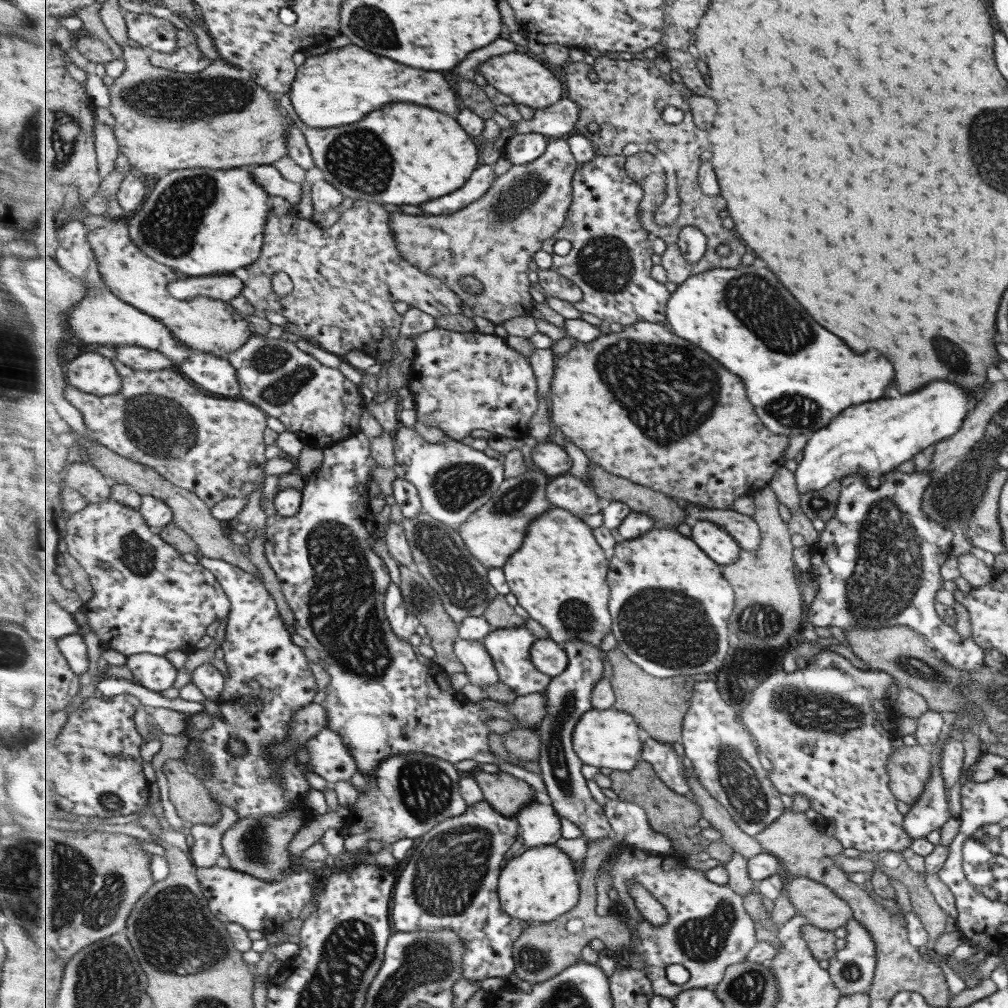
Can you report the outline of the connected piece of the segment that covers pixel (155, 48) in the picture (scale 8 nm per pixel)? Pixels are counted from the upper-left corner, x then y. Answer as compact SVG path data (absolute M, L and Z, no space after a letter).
M126 13L127 34L152 54L179 50L179 28L169 20L150 14Z

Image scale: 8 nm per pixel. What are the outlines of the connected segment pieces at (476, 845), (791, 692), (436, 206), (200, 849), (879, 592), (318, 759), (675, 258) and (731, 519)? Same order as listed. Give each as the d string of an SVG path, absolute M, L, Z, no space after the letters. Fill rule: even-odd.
M489 803L471 805L465 815L447 818L441 824L429 830L420 838L414 848L407 867L400 873L399 885L395 887L395 905L392 906L391 920L399 932L417 932L427 930L435 933L439 930L453 930L463 938L467 953L463 953L463 976L471 982L481 982L485 978L506 979L515 973L516 962L513 948L529 922L515 919L503 909L499 898L499 881L503 860L507 852L517 846L517 833L521 826L514 817L501 815Z
M823 650L815 653L811 658L806 661L806 666L803 670L797 669L791 674L787 672L778 671L773 674L767 681L763 682L753 694L751 702L743 707L741 717L743 717L744 725L753 733L756 739L759 750L765 755L772 763L773 769L769 771L771 780L773 780L779 792L787 794L794 799L797 795L807 797L810 809L819 813L824 818L825 823L834 824L835 834L834 837L839 841L843 848L855 848L855 850L865 852L879 852L881 850L901 852L904 848L911 846L911 838L907 836L907 832L903 830L901 821L903 816L896 810L897 799L888 786L887 769L885 769L885 762L891 754L891 739L894 738L894 725L886 719L885 712L881 709L883 706L882 700L884 692L893 682L891 676L880 671L865 671L858 670L852 666L845 658L839 656L836 652Z
M483 164L475 170L466 186L459 188L453 194L447 194L447 196L431 202L431 204L423 204L420 208L423 208L425 214L429 215L439 216L458 213L459 210L466 209L467 206L487 195L497 178L498 175L495 174L493 165Z
M219 804L219 806L221 806L222 814L224 815L221 821L213 825L193 825L191 828L191 834L194 836L195 844L191 848L190 855L194 859L197 868L209 868L217 864L217 860L224 854L222 845L223 834L239 820L239 817L237 817L236 811L233 808L230 808L230 806L223 806L223 804Z
M893 470L890 473L884 474L882 478L879 478L879 486L875 488L871 488L867 484L867 478L861 478L857 474L849 474L849 476L843 477L839 481L840 492L835 514L833 514L832 520L824 524L823 531L818 533L819 538L817 538L817 541L809 549L809 572L817 574L817 578L814 578L814 582L817 584L817 590L811 606L806 611L807 620L809 620L806 626L810 628L817 626L819 629L827 628L827 626L835 626L835 628L840 628L842 631L845 631L847 628L879 628L879 626L905 625L922 635L926 643L950 666L962 672L975 672L978 670L980 666L983 666L983 649L977 646L977 643L970 636L961 637L953 627L941 621L939 607L935 601L936 592L942 590L941 582L943 582L943 579L940 576L940 567L949 556L952 535L949 530L929 520L923 513L923 510L919 508L921 504L921 493L923 493L923 489L927 489L927 484L931 481L931 476L924 471L901 473Z
M323 729L308 740L307 749L311 753L311 765L315 767L315 773L327 782L352 781L358 776L358 762L338 731Z
M599 57L596 58L595 64L593 65L587 64L587 62L584 61L570 62L564 67L564 69L565 77L567 79L567 91L569 92L568 98L577 102L581 108L581 119L577 124L576 132L587 136L587 138L591 140L596 147L597 154L621 154L623 148L631 142L642 143L643 145L651 142L674 161L676 170L675 176L677 176L677 194L679 194L679 198L682 200L681 215L677 217L675 223L663 226L658 225L657 221L655 221L655 212L657 208L667 200L667 172L665 172L665 168L661 166L661 162L658 162L655 154L651 154L651 152L646 152L644 150L638 151L633 156L626 158L626 169L629 176L631 176L631 178L633 178L633 180L635 180L645 190L645 196L643 200L641 200L641 204L639 204L639 209L641 209L641 225L645 227L645 230L647 230L652 237L660 238L665 244L665 250L660 256L662 258L662 265L668 270L668 280L679 286L693 275L716 268L732 269L741 265L743 256L747 254L747 246L745 246L745 243L747 245L747 242L745 242L743 234L737 230L737 222L735 222L733 216L730 217L733 224L735 224L734 228L739 234L735 234L733 228L727 229L723 226L721 212L723 212L723 210L728 211L727 199L725 199L723 195L709 197L700 188L699 172L701 168L701 156L703 156L705 150L710 150L711 141L709 140L708 131L699 128L692 116L693 111L687 96L693 96L694 92L691 91L683 82L682 84L670 82L668 77L665 76L651 60L647 59L633 59L629 61ZM591 71L596 73L598 82L593 82L593 80L589 78L589 72ZM667 106L676 107L683 112L685 117L679 124L669 124L669 122L663 120L663 110L665 110ZM591 122L599 125L599 132L594 134L589 132L589 124L591 124ZM685 226L694 226L707 236L707 251L705 251L705 255L701 257L701 260L697 262L691 262L685 259L681 247L677 246L677 242L679 242L679 232L681 232ZM721 246L731 246L731 255L729 255L729 257L721 257L721 255L717 253L717 248L721 248Z
M682 501L682 505L689 514L690 523L695 521L710 521L717 523L718 526L729 531L737 540L739 546L747 551L758 550L761 545L761 532L759 532L759 524L751 516L741 514L731 509L701 509L695 506L695 503Z

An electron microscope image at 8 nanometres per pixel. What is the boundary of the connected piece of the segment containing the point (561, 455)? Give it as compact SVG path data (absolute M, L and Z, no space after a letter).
M559 437L538 443L532 450L532 459L536 468L552 478L569 473L572 469L572 458Z

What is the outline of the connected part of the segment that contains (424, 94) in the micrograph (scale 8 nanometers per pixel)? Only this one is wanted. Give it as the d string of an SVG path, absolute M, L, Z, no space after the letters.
M356 45L331 49L319 56L307 56L298 68L296 78L290 92L291 104L299 119L316 129L359 122L369 112L381 110L385 104L393 102L431 106L451 116L458 116L463 110L458 92L453 90L443 72L417 70Z

